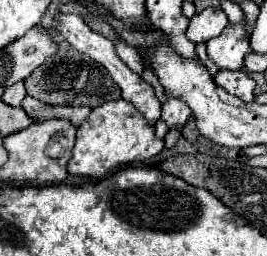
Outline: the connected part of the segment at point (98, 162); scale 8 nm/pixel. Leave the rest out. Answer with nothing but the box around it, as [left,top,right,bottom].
[67,100,163,178]

